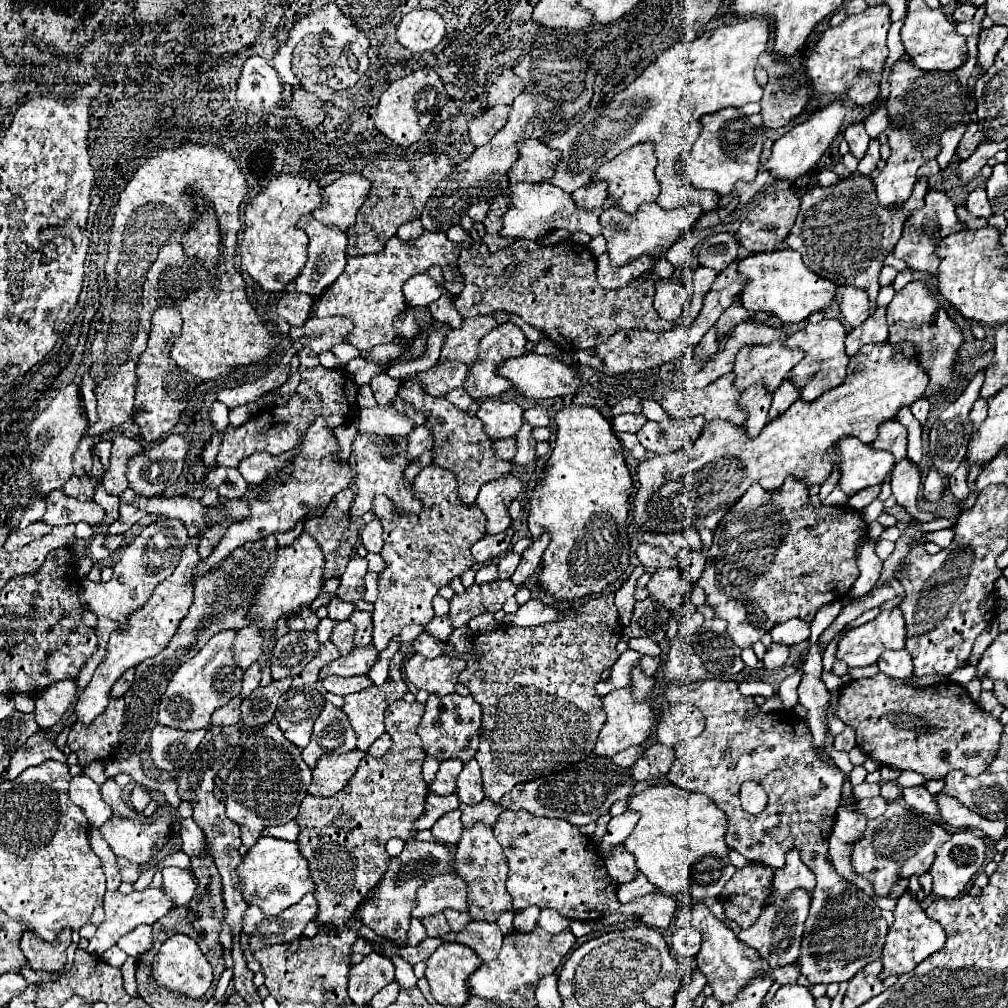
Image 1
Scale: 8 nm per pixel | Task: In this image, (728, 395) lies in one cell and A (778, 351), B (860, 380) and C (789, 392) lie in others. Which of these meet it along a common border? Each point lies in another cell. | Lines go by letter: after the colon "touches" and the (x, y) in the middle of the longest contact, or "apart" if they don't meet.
A: touches (733, 384)
B: touches (727, 421)
C: apart

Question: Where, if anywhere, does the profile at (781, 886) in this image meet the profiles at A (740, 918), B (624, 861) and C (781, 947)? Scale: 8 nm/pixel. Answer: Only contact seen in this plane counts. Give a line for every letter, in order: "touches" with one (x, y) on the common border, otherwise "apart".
A: touches (771, 880)
B: apart
C: touches (792, 891)

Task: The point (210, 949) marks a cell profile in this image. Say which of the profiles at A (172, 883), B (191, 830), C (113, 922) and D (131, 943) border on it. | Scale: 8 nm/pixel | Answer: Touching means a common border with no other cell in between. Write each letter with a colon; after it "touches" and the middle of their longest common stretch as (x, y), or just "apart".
A: touches (193, 892)
B: touches (200, 851)
C: touches (164, 915)
D: touches (153, 942)

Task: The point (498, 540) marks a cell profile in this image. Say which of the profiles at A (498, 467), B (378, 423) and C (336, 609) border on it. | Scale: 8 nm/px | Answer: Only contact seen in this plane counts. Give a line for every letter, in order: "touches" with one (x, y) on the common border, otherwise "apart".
A: apart
B: apart
C: apart

